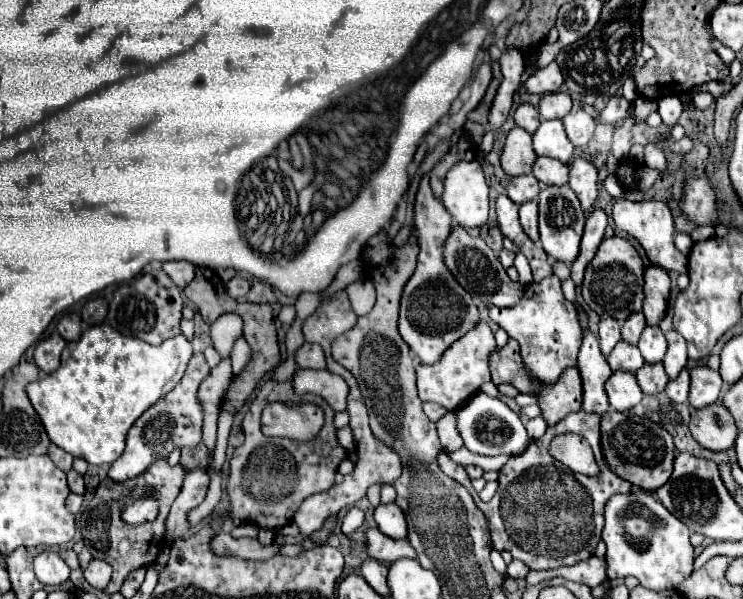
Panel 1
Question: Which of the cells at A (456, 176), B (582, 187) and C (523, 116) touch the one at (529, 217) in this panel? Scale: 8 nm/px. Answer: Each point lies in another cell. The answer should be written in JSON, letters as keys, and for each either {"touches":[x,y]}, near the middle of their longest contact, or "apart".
{"A":"apart","B":"apart","C":"apart"}

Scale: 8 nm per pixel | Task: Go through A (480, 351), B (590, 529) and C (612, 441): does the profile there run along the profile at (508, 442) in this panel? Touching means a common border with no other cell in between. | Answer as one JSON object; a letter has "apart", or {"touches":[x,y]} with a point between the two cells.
{"A":{"touches":[467,400]},"B":{"touches":[523,451]},"C":"apart"}

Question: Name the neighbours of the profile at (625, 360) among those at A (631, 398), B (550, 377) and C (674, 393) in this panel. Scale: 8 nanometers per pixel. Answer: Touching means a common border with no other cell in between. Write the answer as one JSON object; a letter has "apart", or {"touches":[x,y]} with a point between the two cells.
{"A":{"touches":[623,370]},"B":"apart","C":"apart"}

